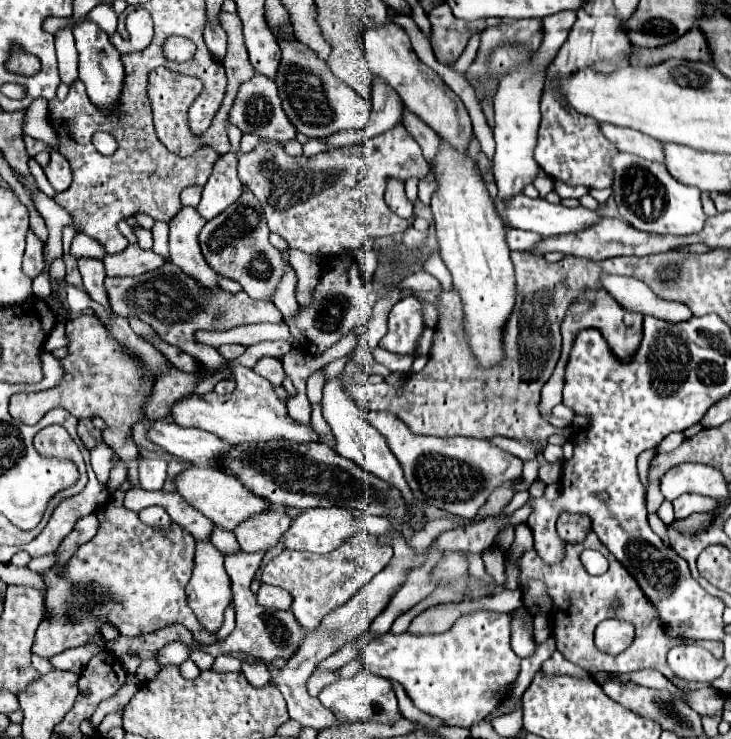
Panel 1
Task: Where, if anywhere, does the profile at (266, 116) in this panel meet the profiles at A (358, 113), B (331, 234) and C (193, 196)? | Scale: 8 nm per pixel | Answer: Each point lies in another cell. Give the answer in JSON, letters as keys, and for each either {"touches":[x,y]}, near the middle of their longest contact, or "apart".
{"A":{"touches":[282,106]},"B":{"touches":[271,138]},"C":"apart"}

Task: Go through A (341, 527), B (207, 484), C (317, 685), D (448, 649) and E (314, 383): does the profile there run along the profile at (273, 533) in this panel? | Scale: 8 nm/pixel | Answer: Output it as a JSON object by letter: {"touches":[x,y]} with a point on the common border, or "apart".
{"A":{"touches":[285,531]},"B":{"touches":[251,515]},"C":"apart","D":"apart","E":"apart"}

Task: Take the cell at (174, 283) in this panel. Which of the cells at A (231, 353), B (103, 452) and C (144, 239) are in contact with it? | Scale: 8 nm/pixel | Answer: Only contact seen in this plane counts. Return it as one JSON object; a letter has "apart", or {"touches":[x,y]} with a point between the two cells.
{"A":{"touches":[220,355]},"B":"apart","C":"apart"}

